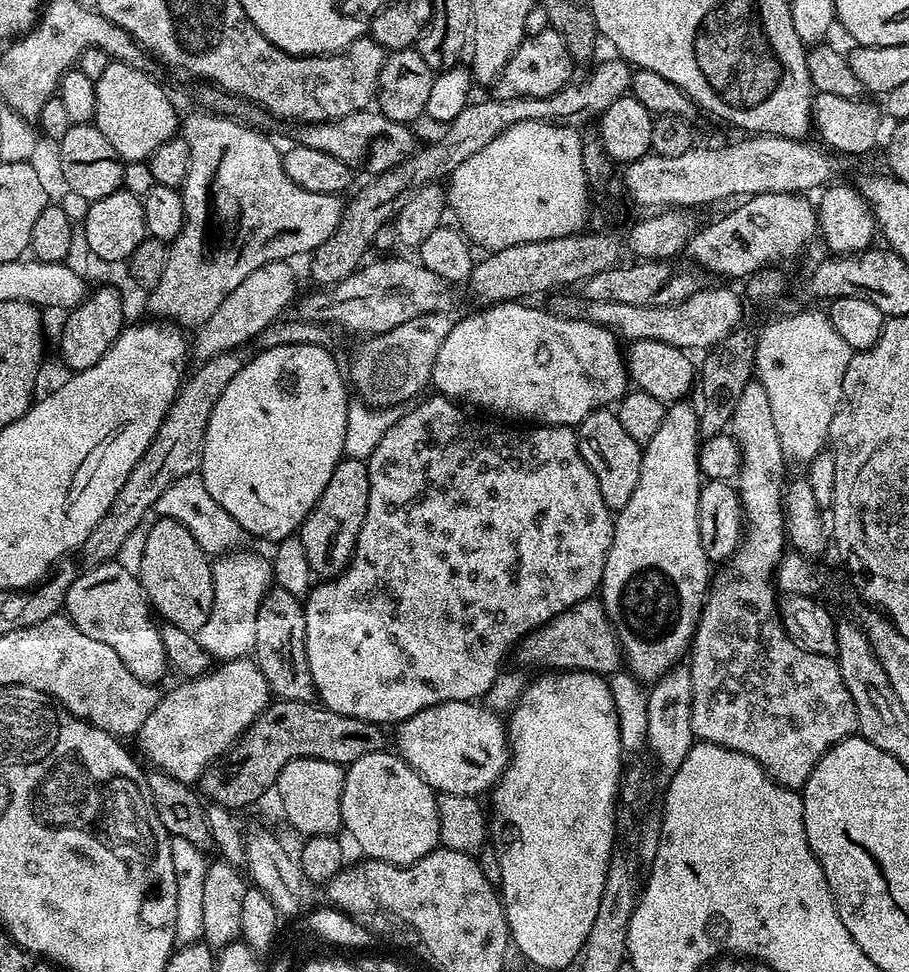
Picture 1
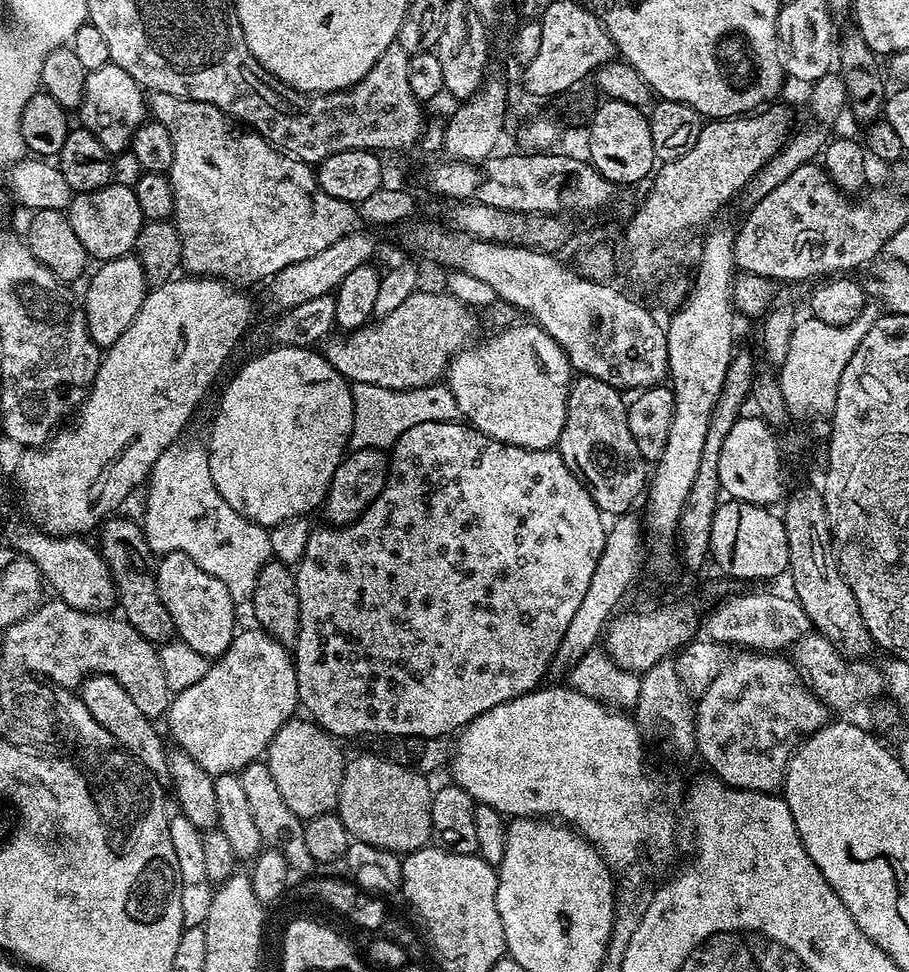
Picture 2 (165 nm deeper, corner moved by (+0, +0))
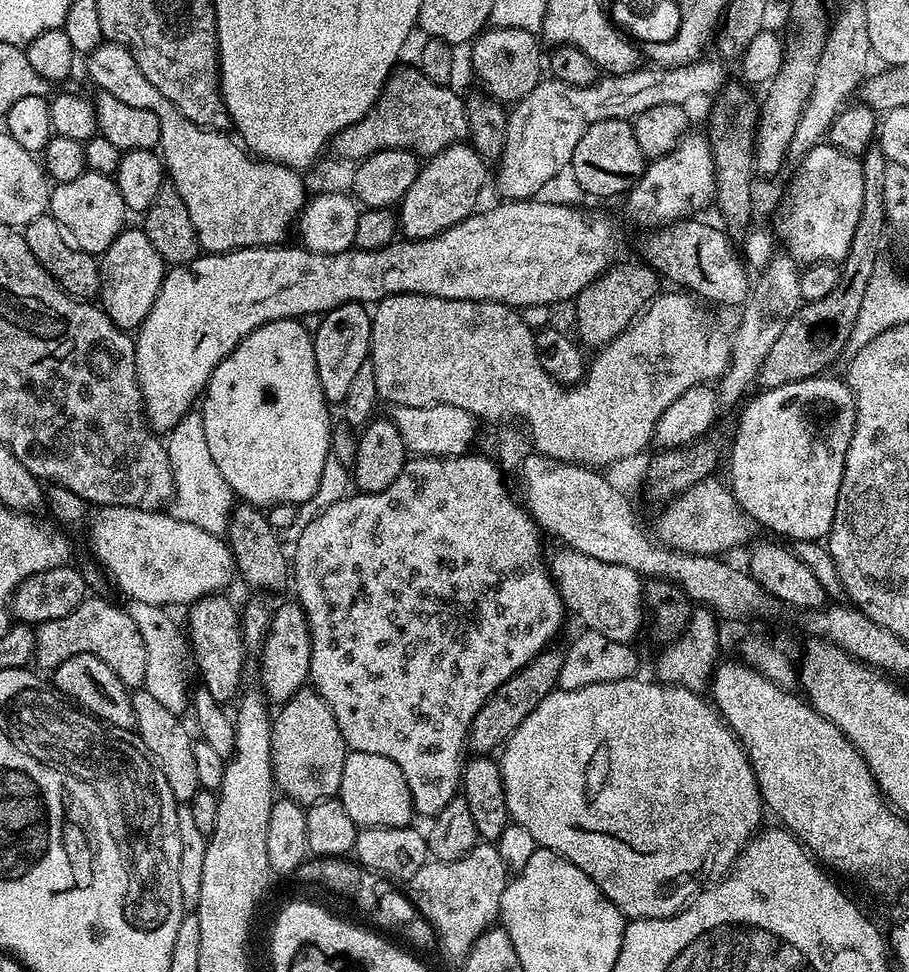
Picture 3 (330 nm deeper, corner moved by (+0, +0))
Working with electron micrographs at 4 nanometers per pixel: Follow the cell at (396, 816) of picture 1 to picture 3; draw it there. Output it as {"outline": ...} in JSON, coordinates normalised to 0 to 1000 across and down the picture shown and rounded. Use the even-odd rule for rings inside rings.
{"outline":[[[384,773],[376,788],[372,822],[381,829],[381,837],[385,837],[396,852],[447,852],[454,847],[451,809],[440,789],[429,784],[429,780],[420,780],[420,776]]]}

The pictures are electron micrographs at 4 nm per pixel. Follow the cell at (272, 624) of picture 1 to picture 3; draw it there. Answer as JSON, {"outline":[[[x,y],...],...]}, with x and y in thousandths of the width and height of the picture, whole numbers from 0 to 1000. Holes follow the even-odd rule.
{"outline":[[[264,516],[256,522],[249,546],[249,559],[255,565],[255,575],[259,583],[262,585],[262,593],[270,597],[277,605],[283,605],[283,610],[295,611],[290,609],[308,609],[312,604],[319,601],[319,576],[315,571],[312,573],[312,564],[308,561],[305,544],[295,536],[294,530],[283,520],[272,516]]]}

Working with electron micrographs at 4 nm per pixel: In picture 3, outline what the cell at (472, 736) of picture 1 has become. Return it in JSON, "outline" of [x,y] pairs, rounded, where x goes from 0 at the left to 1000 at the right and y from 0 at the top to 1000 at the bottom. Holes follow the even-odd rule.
{"outline":[[[717,698],[702,699],[664,701],[647,704],[644,708],[606,712],[596,718],[596,722],[592,722],[587,735],[583,735],[583,739],[579,739],[579,743],[565,751],[548,778],[560,841],[567,847],[569,844],[581,855],[586,869],[609,874],[631,887],[631,891],[648,901],[658,916],[662,916],[662,920],[667,920],[667,924],[671,924],[671,928],[675,928],[679,936],[692,948],[727,947],[743,942],[757,933],[760,927],[780,913],[781,906],[791,906],[805,896],[814,878],[837,851],[836,843],[843,840],[843,828],[836,819],[836,810],[823,776],[810,754],[798,745],[791,731],[778,719],[774,721],[776,717],[771,713],[761,712],[758,708],[747,708],[745,704],[727,704]]]}

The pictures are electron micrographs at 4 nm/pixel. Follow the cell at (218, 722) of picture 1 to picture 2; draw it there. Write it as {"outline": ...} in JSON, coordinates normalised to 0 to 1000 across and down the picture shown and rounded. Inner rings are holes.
{"outline":[[[285,644],[276,645],[277,646],[271,647],[270,650],[266,650],[266,648],[261,649],[252,663],[252,667],[248,669],[243,675],[238,676],[238,678],[234,678],[232,682],[230,682],[229,691],[211,706],[206,706],[206,708],[200,709],[200,711],[193,713],[193,715],[188,717],[185,725],[183,742],[185,741],[186,754],[184,753],[184,756],[187,758],[187,761],[187,756],[189,756],[189,761],[194,764],[193,769],[197,771],[197,773],[208,777],[222,792],[229,794],[234,800],[251,795],[263,795],[265,791],[272,789],[273,786],[285,783],[287,779],[294,775],[295,764],[301,759],[301,755],[306,755],[308,748],[310,748],[316,741],[322,740],[328,733],[330,715],[328,714],[328,698],[326,697],[326,681],[322,672],[318,670],[314,664],[307,663],[307,660],[303,658],[296,650],[290,649],[289,646]]]}

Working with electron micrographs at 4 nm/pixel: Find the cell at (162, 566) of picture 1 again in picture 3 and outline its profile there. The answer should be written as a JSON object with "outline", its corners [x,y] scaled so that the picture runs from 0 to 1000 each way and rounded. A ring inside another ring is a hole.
{"outline":[[[234,611],[232,613],[224,613],[220,617],[215,617],[208,622],[207,629],[209,629],[207,640],[210,646],[209,654],[207,650],[207,660],[208,664],[209,660],[211,663],[211,671],[222,698],[222,706],[231,712],[238,722],[250,724],[249,722],[255,718],[257,720],[265,711],[264,704],[266,702],[266,685],[268,683],[271,664],[267,657],[267,650],[264,647],[263,631],[261,627],[259,630],[254,619],[246,614],[246,611]]]}

